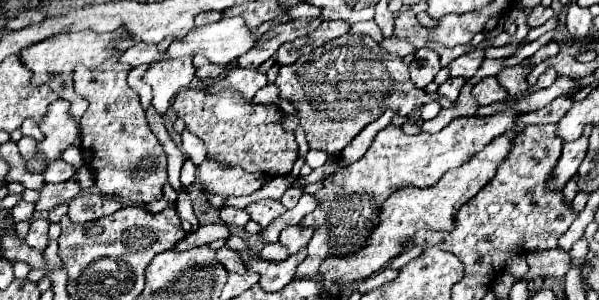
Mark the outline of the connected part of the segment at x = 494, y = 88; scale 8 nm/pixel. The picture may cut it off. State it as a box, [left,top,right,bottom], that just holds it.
[473,76,507,106]

